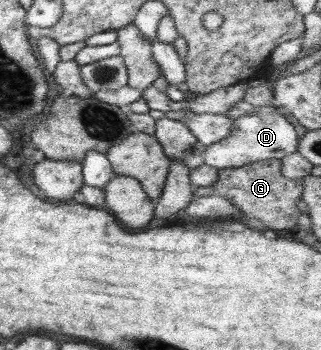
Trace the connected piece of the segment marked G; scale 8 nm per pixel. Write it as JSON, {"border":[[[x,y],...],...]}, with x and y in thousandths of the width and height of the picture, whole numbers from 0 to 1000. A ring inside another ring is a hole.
{"border":[[[866,454],[816,457],[748,480],[695,480],[679,489],[679,514],[645,534],[607,534],[604,563],[673,557],[710,569],[735,586],[745,606],[773,623],[791,623],[841,657],[897,657],[925,640],[941,591],[941,511],[903,514],[875,494]]]}

